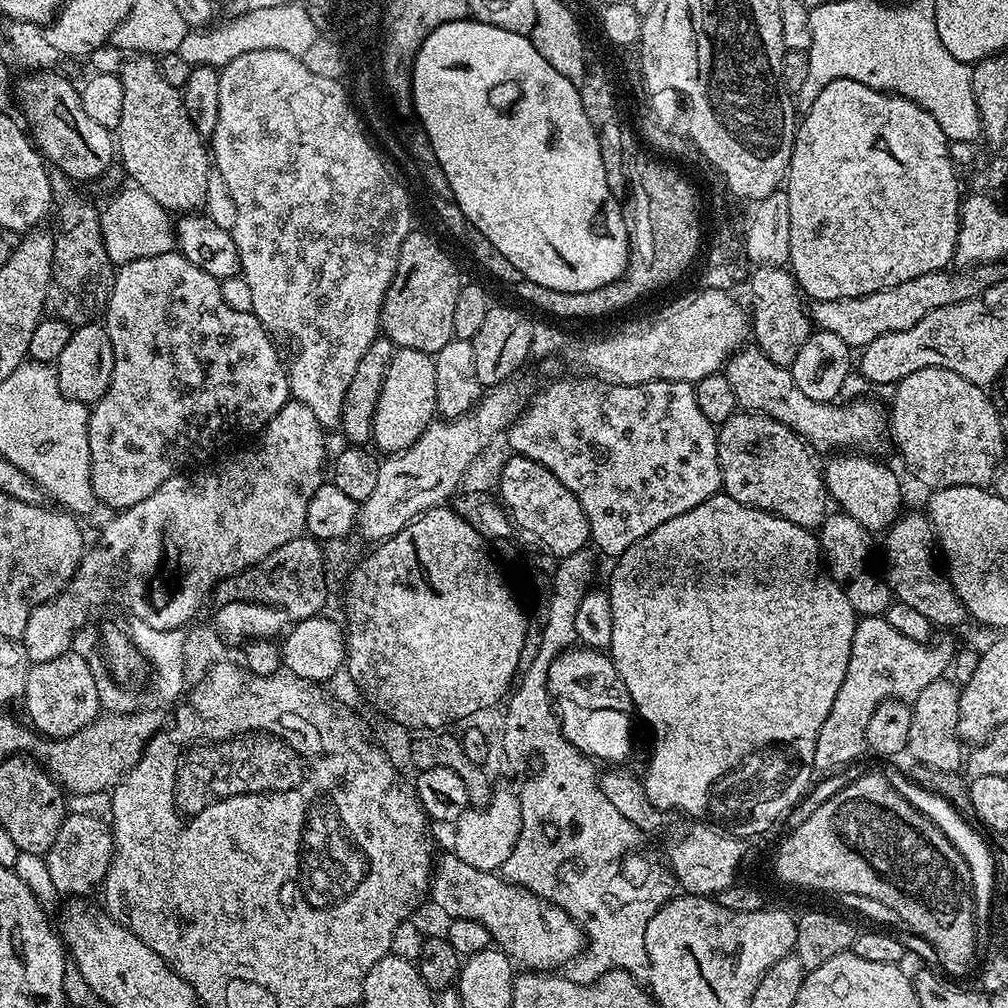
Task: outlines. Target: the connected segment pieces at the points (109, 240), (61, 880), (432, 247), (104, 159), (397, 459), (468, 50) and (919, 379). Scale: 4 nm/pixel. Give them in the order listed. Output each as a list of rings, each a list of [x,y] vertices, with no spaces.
[[[128,186],[125,192],[120,192],[100,212],[100,229],[102,238],[106,242],[106,254],[110,254],[112,263],[119,266],[128,264],[131,260],[138,258],[154,258],[158,254],[166,254],[177,247],[176,233],[174,231],[173,217],[150,194],[146,194],[141,188]]]
[[[73,812],[65,815],[62,822],[62,830],[58,830],[58,838],[54,838],[54,846],[45,852],[43,860],[46,862],[46,870],[50,870],[50,882],[54,882],[57,893],[68,898],[84,898],[89,895],[91,888],[99,889],[103,885],[108,867],[106,862],[112,861],[112,834],[107,823],[100,821],[101,817],[87,812]]]
[[[414,230],[402,242],[400,259],[396,263],[396,277],[384,295],[384,305],[380,308],[380,327],[383,335],[396,345],[397,349],[409,348],[435,354],[446,346],[456,335],[456,307],[462,279],[456,273],[456,264],[444,253],[444,248],[432,236]]]
[[[48,70],[43,74],[32,74],[28,81],[20,88],[20,108],[24,111],[23,123],[30,133],[30,139],[36,145],[41,156],[52,168],[62,170],[69,178],[69,181],[96,180],[108,167],[114,164],[114,136],[111,131],[98,122],[93,122],[82,110],[80,93],[77,85],[71,84],[64,76],[55,76],[55,71]]]
[[[497,386],[468,415],[459,420],[437,419],[405,452],[381,459],[374,494],[358,508],[358,532],[371,542],[389,540],[424,512],[447,505],[457,495],[472,463],[491,446],[500,431],[501,435],[513,423],[515,412],[515,394],[508,386]]]
[[[471,18],[438,26],[425,38],[413,62],[413,102],[415,119],[420,119],[419,127],[427,134],[430,146],[434,146],[434,154],[446,174],[446,182],[452,191],[451,199],[462,210],[465,218],[482,234],[486,234],[490,242],[494,242],[498,254],[506,254],[506,258],[510,258],[510,262],[519,270],[523,279],[549,287],[550,290],[572,292],[595,290],[623,276],[624,271],[628,269],[630,224],[626,219],[625,209],[624,212],[620,209],[621,201],[614,194],[610,194],[610,186],[606,186],[600,137],[597,136],[590,118],[586,118],[579,87],[550,66],[532,45],[528,36],[502,30],[498,26],[482,24]]]
[[[923,368],[902,377],[894,391],[896,397],[892,400],[892,412],[890,408],[890,432],[896,435],[900,456],[918,483],[925,484],[928,490],[935,490],[950,486],[982,488],[995,481],[996,469],[1006,456],[1004,428],[991,398],[981,385],[962,378],[962,374],[954,374],[954,370]]]

